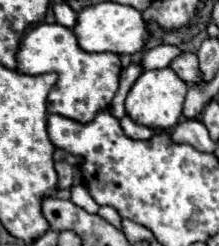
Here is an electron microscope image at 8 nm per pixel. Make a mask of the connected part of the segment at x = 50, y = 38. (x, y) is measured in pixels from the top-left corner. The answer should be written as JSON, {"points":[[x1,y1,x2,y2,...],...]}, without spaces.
{"points":[[38,24,30,28,18,46,16,52,18,72,22,74,44,74,56,72,58,82,50,90,46,98,46,110,50,114,60,114,64,118,76,120,80,124,88,124,94,116,106,110,118,90,118,78,122,72,122,64,118,54,102,52,102,54,88,54,78,48,76,36,70,28,60,24]]}

